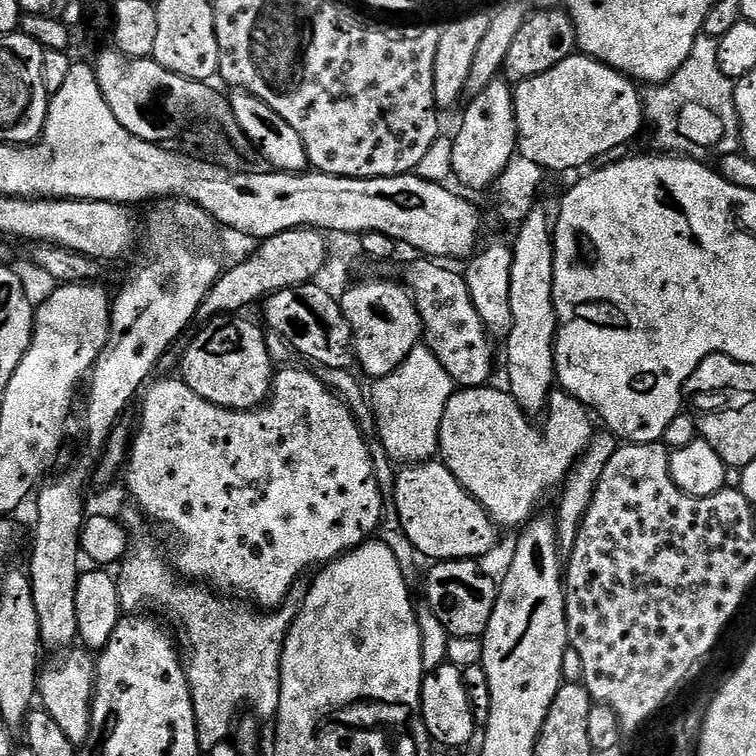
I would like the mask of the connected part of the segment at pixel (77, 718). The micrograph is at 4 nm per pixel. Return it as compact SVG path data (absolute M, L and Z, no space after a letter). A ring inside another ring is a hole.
M73 646L55 653L52 661L45 663L38 677L38 700L45 712L58 722L62 734L70 742L83 746L92 729L92 699L96 697L96 660L91 651Z

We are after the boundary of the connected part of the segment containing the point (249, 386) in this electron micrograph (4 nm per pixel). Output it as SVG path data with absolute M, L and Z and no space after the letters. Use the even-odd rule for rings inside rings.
M225 314L215 316L207 321L204 328L188 344L184 352L184 361L180 368L184 383L201 396L206 402L217 404L223 408L233 408L235 412L245 412L248 408L258 408L267 401L274 383L274 368L272 372L272 356L268 353L268 340L264 337L265 329L252 320L243 320L240 314Z

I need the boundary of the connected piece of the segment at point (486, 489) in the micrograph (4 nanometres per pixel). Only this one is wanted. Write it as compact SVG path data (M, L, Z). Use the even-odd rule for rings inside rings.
M492 387L460 388L453 391L442 414L438 456L450 470L450 474L454 474L461 486L488 511L488 517L495 524L501 529L519 529L537 515L536 507L543 502L544 495L551 488L559 489L563 485L568 472L586 450L594 434L594 416L582 401L574 399L568 392L556 390L548 398L548 425L545 426L544 433L540 433L528 421L531 420L529 413L522 411L511 392L503 387Z

